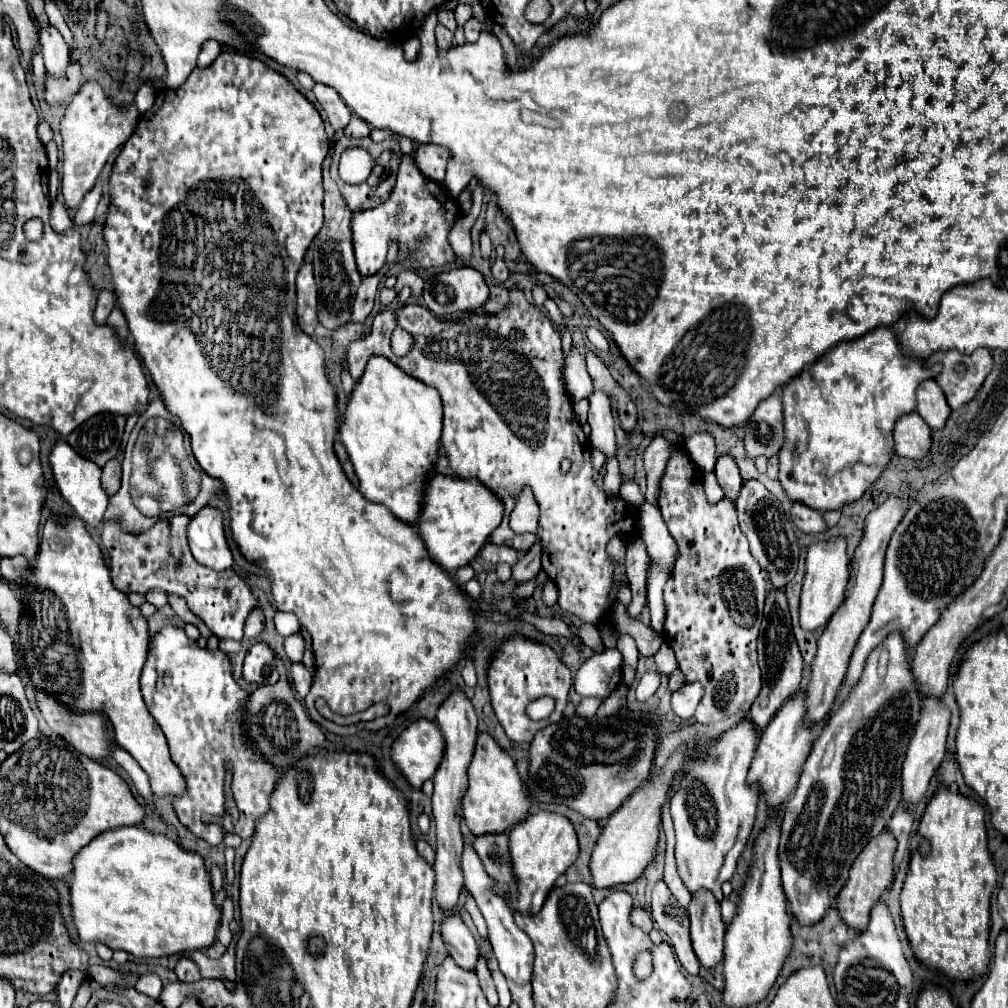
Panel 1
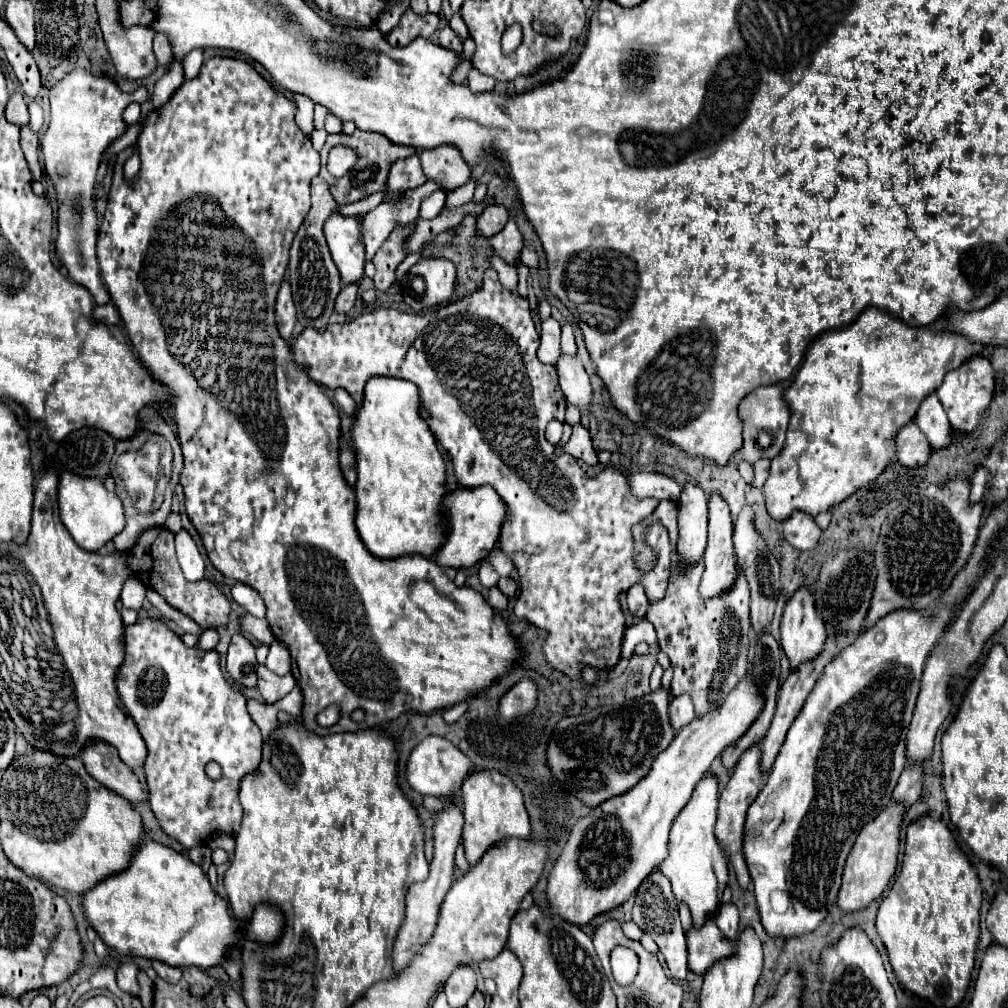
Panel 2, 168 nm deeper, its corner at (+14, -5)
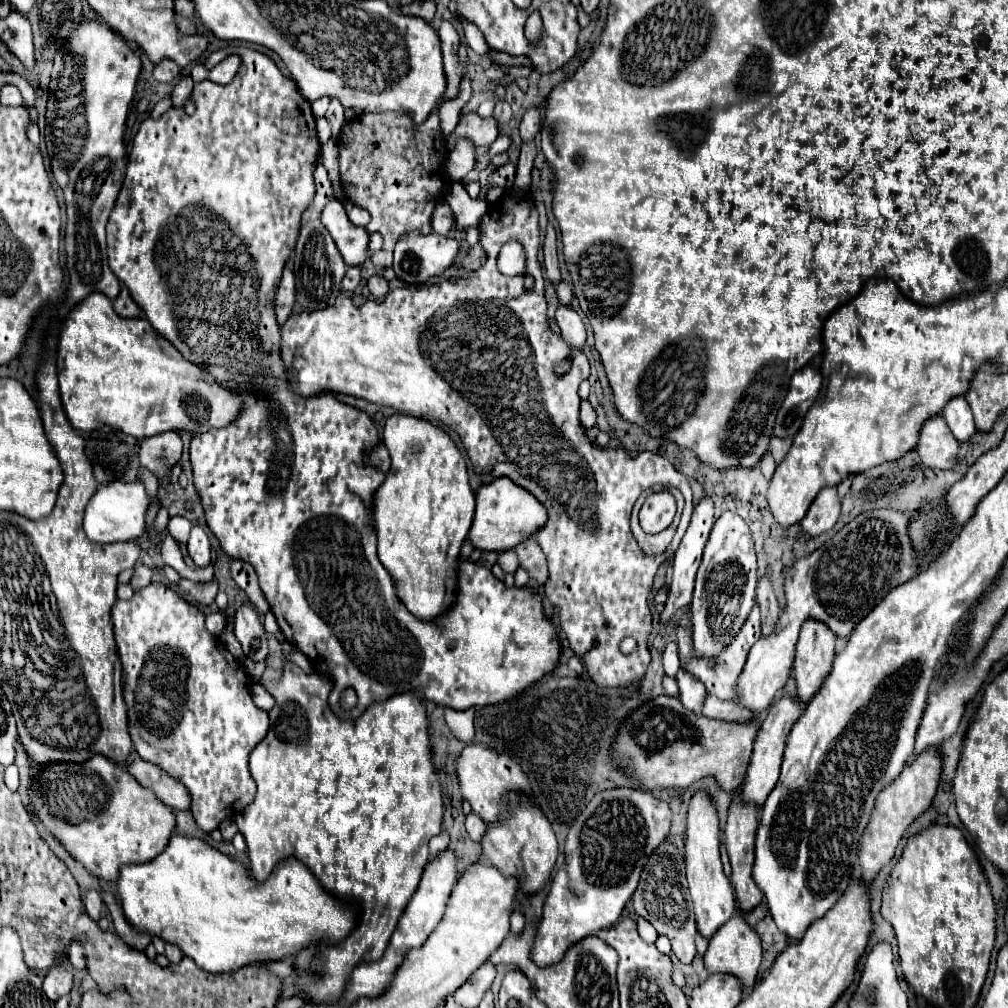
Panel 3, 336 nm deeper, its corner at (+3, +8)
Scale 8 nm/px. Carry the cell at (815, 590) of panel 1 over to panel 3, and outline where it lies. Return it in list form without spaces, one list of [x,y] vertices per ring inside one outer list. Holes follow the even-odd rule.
[[[808,619],[802,625],[798,647],[796,647],[796,661],[794,661],[794,677],[798,683],[798,701],[808,703],[816,689],[824,683],[824,679],[832,671],[832,661],[836,655],[836,637],[834,633],[814,619]]]

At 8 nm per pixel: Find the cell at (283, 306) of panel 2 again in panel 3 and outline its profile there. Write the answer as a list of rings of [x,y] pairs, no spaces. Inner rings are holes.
[[[286,267],[282,273],[282,279],[276,289],[274,297],[274,315],[278,323],[284,323],[288,315],[292,313],[292,305],[296,301],[296,289],[294,289],[294,273]]]

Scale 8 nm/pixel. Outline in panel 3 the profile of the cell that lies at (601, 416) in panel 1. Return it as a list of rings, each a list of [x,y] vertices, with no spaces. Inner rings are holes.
[[[558,305],[556,309],[556,323],[562,331],[564,341],[576,351],[582,349],[582,345],[586,343],[586,329],[582,325],[580,315],[572,309],[572,305]]]

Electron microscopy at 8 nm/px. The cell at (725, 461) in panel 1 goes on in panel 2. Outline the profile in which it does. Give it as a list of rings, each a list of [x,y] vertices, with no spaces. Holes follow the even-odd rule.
[[[715,492],[709,496],[709,542],[705,548],[705,572],[701,578],[701,596],[709,598],[727,590],[737,574],[733,550],[733,520],[727,502]]]

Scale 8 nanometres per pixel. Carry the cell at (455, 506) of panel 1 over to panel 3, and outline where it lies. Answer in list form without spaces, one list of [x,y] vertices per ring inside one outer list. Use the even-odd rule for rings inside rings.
[[[498,477],[488,485],[482,485],[476,493],[476,515],[470,529],[470,543],[480,551],[508,551],[514,549],[516,543],[522,543],[530,535],[534,535],[548,521],[546,507],[520,485],[510,481],[508,477]]]

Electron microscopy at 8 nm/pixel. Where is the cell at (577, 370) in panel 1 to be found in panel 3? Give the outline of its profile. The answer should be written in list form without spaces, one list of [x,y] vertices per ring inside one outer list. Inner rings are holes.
[[[550,221],[546,225],[546,235],[544,235],[544,269],[546,269],[552,285],[556,285],[560,281],[562,273],[558,267],[558,253],[556,253],[556,229]]]

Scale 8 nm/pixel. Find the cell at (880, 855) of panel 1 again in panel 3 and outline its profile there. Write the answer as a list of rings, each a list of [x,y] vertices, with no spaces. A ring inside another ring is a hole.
[[[924,751],[924,755],[916,755],[904,767],[904,771],[898,775],[896,781],[892,781],[888,787],[884,787],[884,791],[880,791],[876,807],[872,811],[872,819],[868,821],[868,827],[860,839],[860,867],[864,883],[872,883],[878,871],[892,861],[894,851],[906,829],[914,823],[916,817],[920,817],[932,805],[932,799],[940,783],[940,773],[942,773],[942,753]]]

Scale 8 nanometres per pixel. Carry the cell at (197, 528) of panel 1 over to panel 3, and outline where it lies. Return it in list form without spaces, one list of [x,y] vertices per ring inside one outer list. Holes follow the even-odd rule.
[[[198,525],[192,527],[186,547],[188,547],[188,555],[196,563],[196,567],[206,567],[210,563],[210,541],[202,527],[198,527]]]

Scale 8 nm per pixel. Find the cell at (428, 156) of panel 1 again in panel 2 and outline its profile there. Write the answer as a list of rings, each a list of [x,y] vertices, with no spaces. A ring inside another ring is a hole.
[[[439,146],[433,150],[423,150],[419,154],[423,174],[441,184],[445,190],[463,186],[471,176],[471,166],[461,160],[461,154],[453,146]]]

